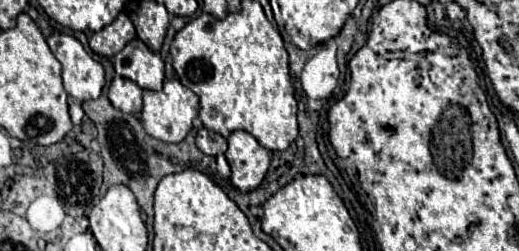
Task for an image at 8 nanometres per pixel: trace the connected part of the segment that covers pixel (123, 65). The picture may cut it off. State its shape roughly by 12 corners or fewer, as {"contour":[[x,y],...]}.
{"contour":[[141,39],[111,57],[117,75],[161,91],[163,61]]}

